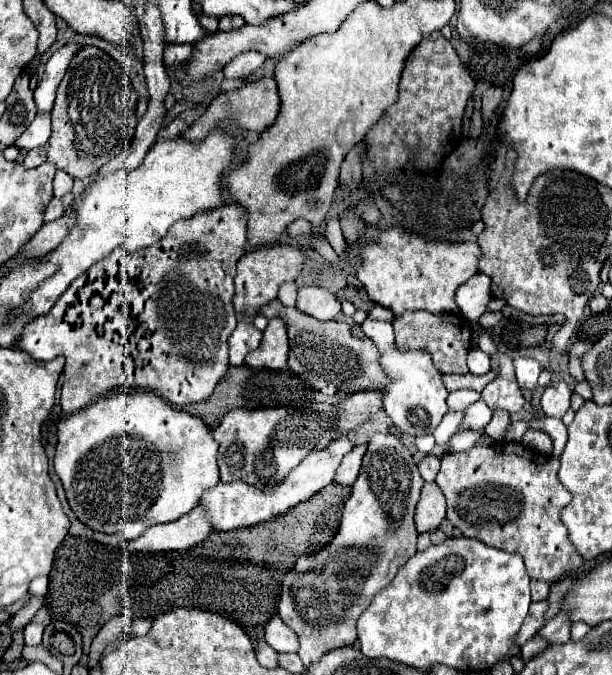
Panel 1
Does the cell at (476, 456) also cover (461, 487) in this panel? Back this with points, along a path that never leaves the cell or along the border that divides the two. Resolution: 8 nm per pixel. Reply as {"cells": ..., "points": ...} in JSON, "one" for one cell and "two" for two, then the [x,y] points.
{"cells":"one","points":[[465,472]]}

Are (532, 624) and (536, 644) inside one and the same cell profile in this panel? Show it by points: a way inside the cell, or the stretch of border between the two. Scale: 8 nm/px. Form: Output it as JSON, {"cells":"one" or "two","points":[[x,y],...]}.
{"cells":"two","points":[[521,646],[523,646],[529,639],[531,639],[533,635],[536,635],[539,632]]}

